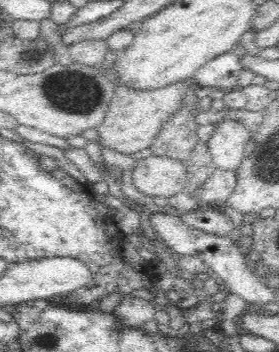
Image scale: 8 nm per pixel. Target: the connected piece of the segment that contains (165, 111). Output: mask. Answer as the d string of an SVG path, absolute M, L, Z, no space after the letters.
M187 79L174 82L160 89L137 91L127 85L117 85L113 98L107 106L103 123L95 128L98 132L98 144L121 154L132 156L135 152L149 148L161 127L173 116L177 108L184 103Z

